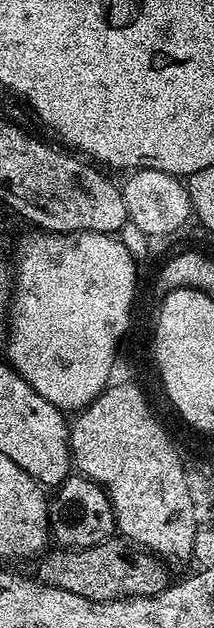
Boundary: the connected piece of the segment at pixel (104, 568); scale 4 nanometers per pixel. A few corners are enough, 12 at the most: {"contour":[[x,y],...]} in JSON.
{"contour":[[112,536],[45,553],[39,581],[90,600],[169,585],[155,554]]}

